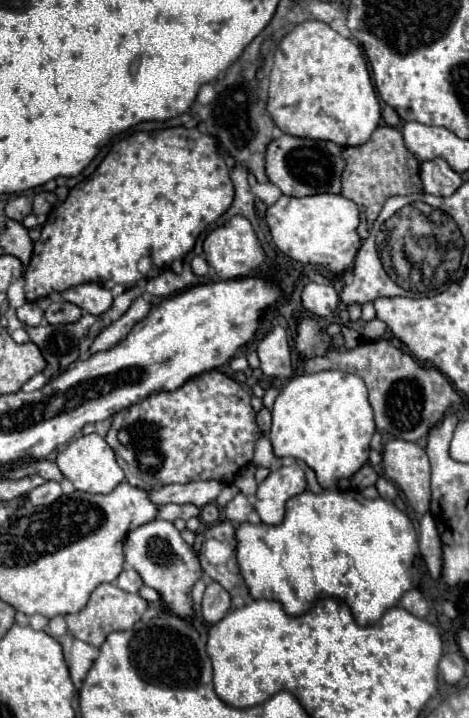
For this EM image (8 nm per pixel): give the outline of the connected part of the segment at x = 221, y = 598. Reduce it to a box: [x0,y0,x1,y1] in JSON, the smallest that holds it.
[203,583,231,623]

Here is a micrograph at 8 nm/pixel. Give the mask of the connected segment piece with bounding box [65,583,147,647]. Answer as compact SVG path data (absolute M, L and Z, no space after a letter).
M103 583L91 593L91 599L85 605L85 609L75 613L75 615L67 615L65 621L67 621L69 633L75 639L85 641L85 643L89 643L93 647L101 647L101 643L105 641L105 637L109 633L131 629L141 619L145 609L147 609L147 601L139 593L127 593L127 591L119 589L113 583Z

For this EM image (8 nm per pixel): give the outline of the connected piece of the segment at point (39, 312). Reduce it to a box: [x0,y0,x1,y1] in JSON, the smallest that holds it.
[17,301,43,325]

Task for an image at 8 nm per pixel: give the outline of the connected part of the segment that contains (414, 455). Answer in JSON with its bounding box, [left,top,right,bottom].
[383,439,431,515]

